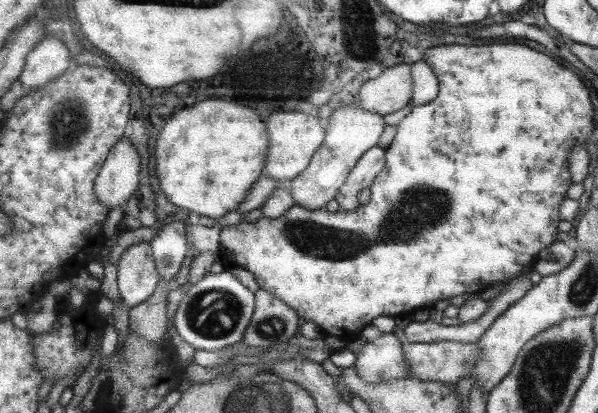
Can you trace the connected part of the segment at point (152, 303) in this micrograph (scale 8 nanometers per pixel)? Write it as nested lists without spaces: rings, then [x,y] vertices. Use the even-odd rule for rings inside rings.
[[[161,278],[156,290],[146,302],[130,307],[129,332],[134,332],[147,341],[156,342],[167,336],[168,288],[169,280]]]

